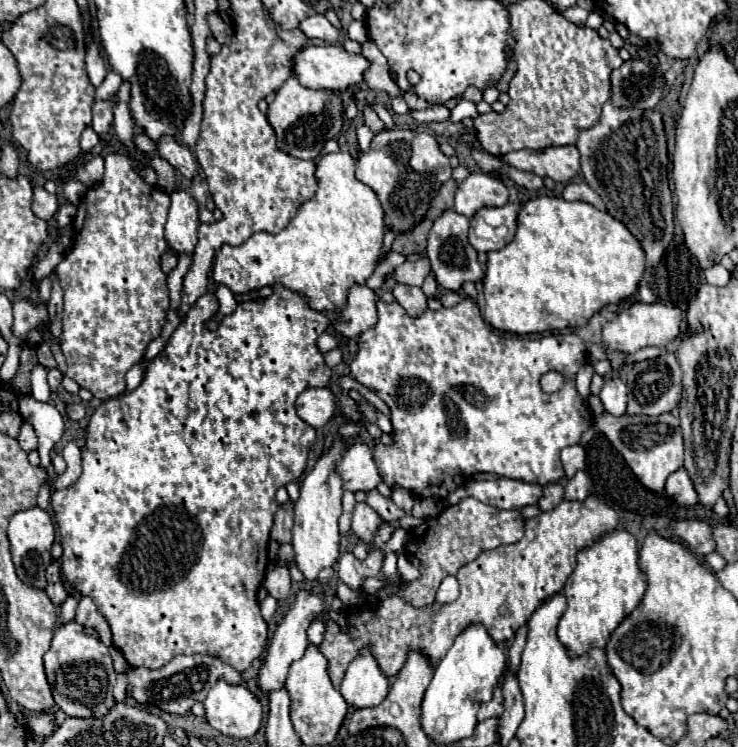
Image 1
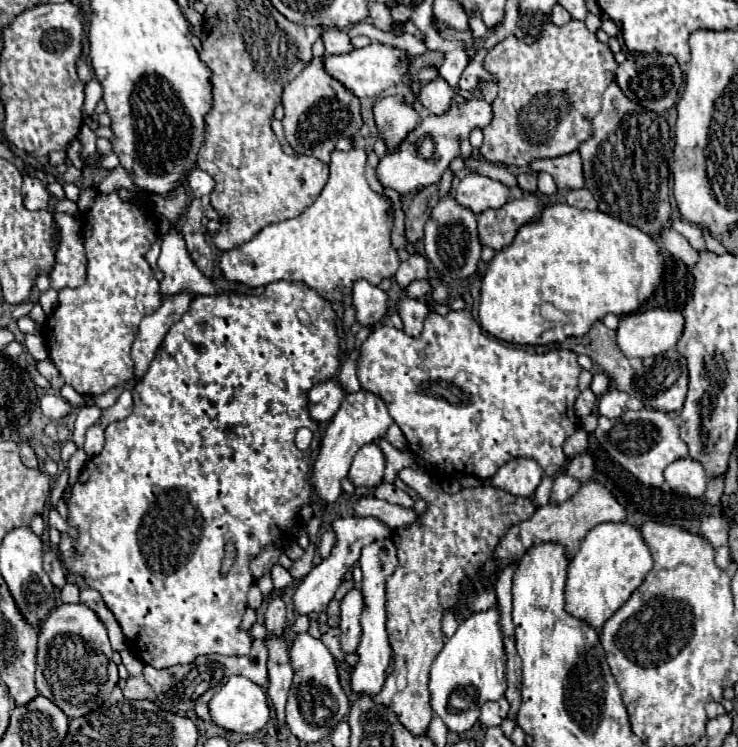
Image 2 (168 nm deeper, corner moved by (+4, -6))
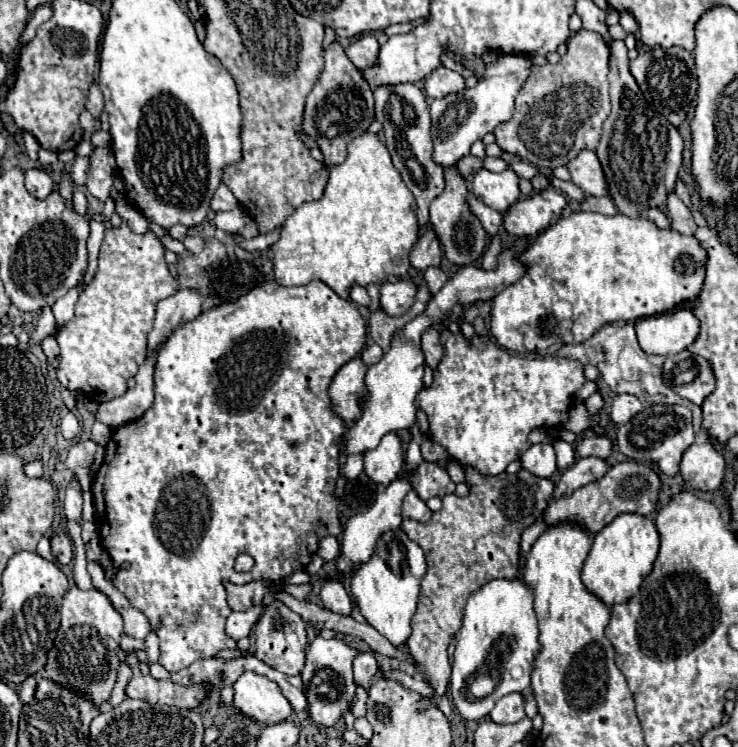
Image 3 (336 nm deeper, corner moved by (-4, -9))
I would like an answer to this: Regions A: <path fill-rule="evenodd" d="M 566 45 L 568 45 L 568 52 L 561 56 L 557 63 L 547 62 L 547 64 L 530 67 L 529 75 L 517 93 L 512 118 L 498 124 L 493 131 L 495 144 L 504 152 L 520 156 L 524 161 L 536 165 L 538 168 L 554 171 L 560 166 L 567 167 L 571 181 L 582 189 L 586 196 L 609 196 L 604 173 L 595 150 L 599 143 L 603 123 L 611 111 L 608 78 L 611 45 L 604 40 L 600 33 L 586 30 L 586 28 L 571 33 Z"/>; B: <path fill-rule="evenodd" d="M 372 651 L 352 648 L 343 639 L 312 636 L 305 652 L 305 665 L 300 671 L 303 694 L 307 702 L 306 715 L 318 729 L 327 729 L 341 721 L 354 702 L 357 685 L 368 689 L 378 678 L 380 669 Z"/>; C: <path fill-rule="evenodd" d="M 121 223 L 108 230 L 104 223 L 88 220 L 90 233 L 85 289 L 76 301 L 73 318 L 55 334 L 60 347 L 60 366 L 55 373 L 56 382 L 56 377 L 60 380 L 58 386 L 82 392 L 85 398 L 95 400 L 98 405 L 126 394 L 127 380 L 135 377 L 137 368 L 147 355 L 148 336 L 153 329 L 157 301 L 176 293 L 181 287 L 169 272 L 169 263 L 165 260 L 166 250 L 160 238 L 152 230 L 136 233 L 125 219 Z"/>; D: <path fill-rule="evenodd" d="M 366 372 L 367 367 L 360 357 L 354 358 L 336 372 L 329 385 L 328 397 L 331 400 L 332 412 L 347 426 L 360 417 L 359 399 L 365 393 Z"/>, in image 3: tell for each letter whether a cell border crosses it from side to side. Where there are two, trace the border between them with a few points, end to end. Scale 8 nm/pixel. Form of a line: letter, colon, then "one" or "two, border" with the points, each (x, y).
A: two, border (594, 151), (592, 149), (581, 150), (567, 166)
B: two, border (357, 650), (352, 658), (352, 678), (356, 685)
C: two, border (106, 228), (98, 250), (95, 272), (86, 284)
D: one

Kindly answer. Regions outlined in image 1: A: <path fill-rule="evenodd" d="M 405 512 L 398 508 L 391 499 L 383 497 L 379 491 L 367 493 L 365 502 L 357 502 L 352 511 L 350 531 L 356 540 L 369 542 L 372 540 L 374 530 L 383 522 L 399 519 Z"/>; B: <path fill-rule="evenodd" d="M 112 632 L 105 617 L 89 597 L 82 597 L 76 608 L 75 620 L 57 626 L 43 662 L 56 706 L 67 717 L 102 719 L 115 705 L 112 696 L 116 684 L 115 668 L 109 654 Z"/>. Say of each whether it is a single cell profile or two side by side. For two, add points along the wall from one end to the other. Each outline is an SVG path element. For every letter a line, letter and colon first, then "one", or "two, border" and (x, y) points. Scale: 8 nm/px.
A: two, border (365, 501), (373, 511), (383, 521)
B: two, border (74, 621), (90, 627), (108, 648)

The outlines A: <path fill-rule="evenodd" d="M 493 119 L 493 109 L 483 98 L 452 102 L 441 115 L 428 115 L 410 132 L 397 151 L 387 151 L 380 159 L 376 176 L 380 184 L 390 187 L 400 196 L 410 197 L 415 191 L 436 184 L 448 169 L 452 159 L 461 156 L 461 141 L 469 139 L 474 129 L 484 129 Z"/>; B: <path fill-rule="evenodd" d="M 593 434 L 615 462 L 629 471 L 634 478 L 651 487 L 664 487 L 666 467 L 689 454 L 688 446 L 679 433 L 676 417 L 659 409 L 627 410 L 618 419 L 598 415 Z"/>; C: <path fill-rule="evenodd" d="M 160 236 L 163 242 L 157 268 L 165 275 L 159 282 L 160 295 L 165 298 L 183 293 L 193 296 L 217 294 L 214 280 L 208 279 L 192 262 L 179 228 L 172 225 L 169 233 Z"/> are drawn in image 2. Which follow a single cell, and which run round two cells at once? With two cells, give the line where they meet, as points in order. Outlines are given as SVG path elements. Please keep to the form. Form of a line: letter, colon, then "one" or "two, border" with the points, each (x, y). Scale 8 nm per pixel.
A: one
B: one
C: one

